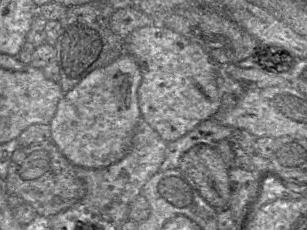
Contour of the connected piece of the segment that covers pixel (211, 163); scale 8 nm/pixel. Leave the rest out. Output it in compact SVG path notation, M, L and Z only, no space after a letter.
M195 145L181 157L179 170L214 209L229 205L229 169L216 147Z

